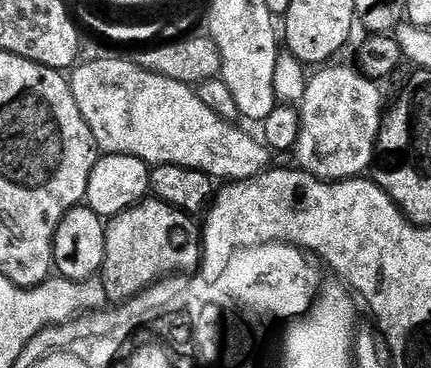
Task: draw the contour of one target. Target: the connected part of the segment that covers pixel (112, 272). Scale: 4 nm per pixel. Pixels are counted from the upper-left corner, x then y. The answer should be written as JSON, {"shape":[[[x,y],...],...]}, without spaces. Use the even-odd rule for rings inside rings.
{"shape":[[[141,200],[130,209],[107,219],[102,242],[102,277],[109,303],[123,303],[180,270],[184,249],[188,246],[188,222],[189,215],[183,210],[155,200]]]}

